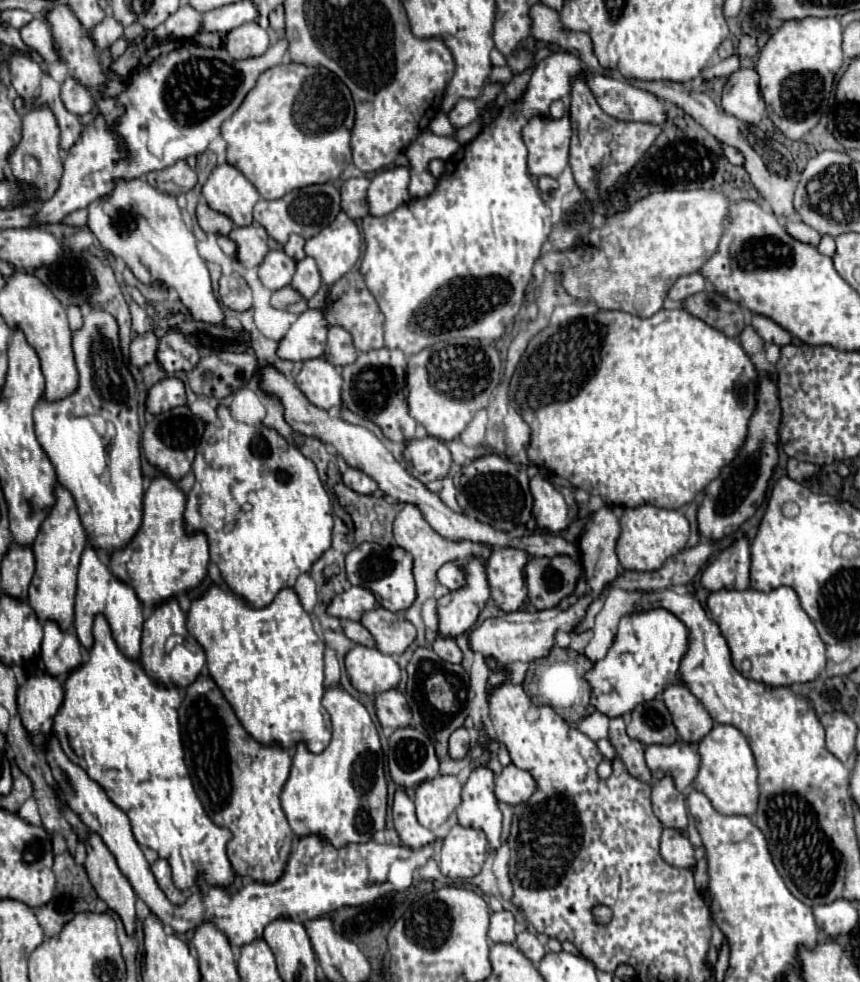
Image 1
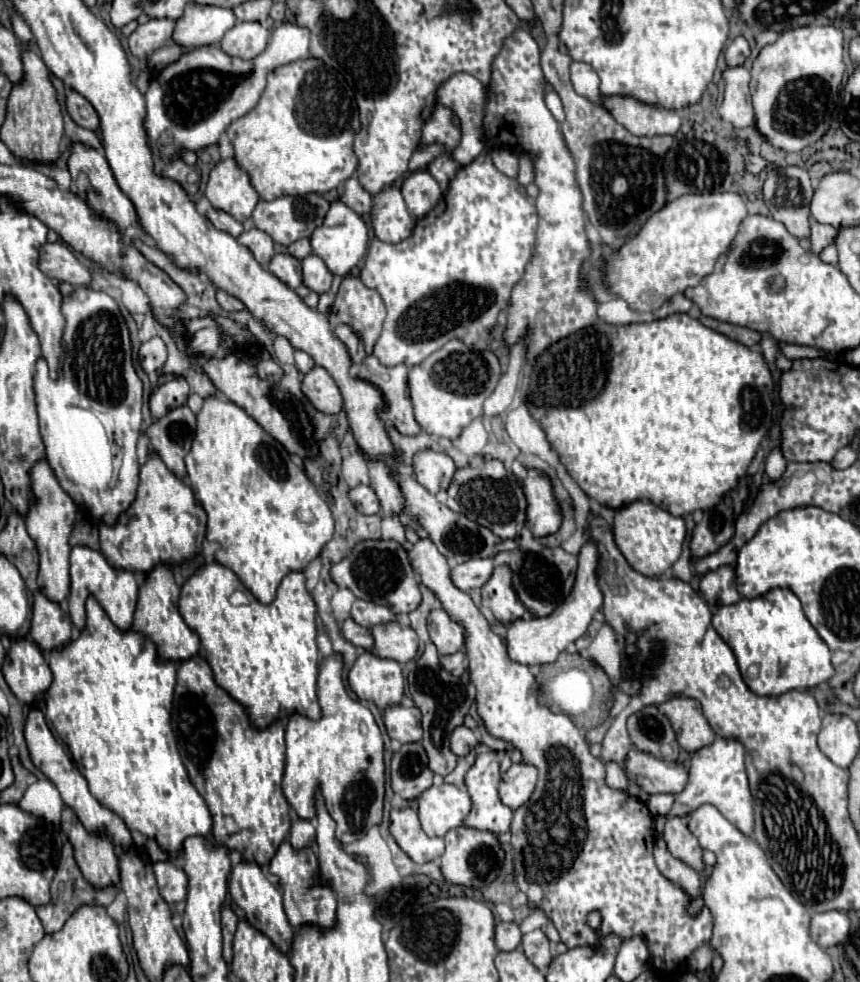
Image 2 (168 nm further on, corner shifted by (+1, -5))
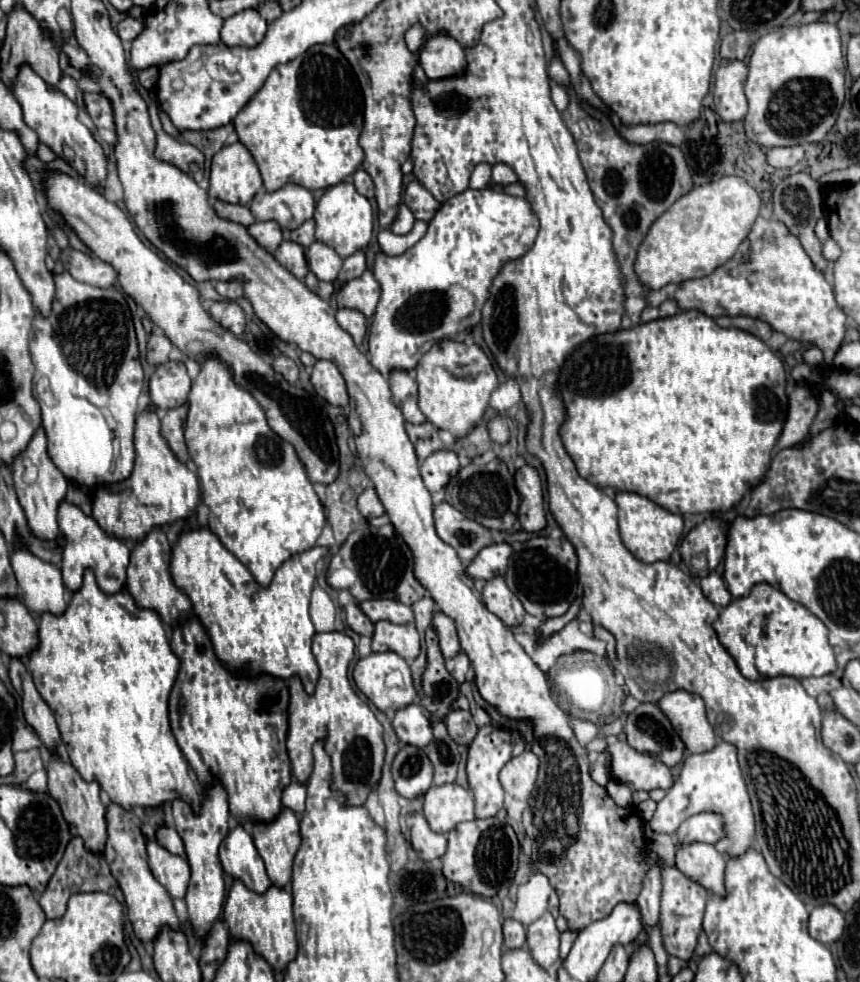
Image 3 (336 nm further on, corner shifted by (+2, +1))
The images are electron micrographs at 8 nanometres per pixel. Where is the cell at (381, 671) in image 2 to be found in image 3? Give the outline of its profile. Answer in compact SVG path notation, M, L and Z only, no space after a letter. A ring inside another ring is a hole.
M371 653L369 657L363 657L357 661L353 669L353 679L357 687L367 695L367 699L379 709L379 711L397 711L407 705L411 705L417 699L417 691L413 687L413 677L407 661L399 657L397 653Z

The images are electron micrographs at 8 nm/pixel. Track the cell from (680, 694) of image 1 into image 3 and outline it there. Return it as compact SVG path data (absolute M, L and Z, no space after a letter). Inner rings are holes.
M689 691L665 693L659 699L659 709L669 717L685 747L691 753L705 753L717 745L713 727L705 717L705 703L699 695Z

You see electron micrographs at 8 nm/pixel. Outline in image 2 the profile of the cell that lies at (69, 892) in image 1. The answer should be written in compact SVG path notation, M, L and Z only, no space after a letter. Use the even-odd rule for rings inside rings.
M66 843L64 849L62 849L62 857L60 857L60 863L58 863L58 869L56 869L56 875L54 875L54 881L52 881L52 901L48 905L42 905L36 909L42 925L44 925L44 931L46 933L56 933L64 927L64 923L68 921L68 917L82 905L100 905L100 907L108 907L116 893L118 893L118 887L106 887L106 889L96 889L92 887L80 873L74 857L72 857L72 845Z

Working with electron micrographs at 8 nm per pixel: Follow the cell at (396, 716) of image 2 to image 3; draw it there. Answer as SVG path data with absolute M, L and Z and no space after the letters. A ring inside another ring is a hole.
M417 703L407 705L405 709L399 709L395 713L393 729L403 743L409 743L415 747L427 747L429 741L433 739L427 709L423 705L417 705Z

